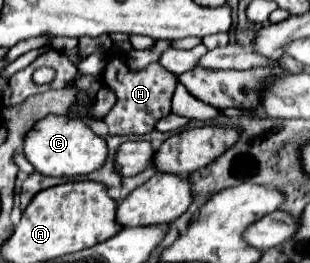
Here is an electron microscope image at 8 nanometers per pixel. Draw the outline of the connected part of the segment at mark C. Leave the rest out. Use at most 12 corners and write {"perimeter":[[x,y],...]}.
{"perimeter":[[49,114],[23,154],[43,176],[75,178],[105,162],[87,122]]}

